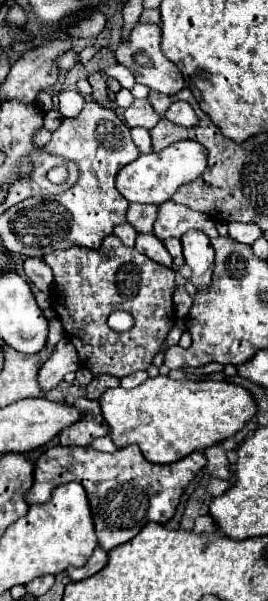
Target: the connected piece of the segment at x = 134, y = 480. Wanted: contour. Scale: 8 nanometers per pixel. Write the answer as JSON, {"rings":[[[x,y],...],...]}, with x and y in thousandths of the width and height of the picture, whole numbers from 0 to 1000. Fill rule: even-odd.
{"rings":[[[481,740],[466,747],[437,747],[429,754],[377,754],[340,744],[190,744],[131,767],[123,810],[93,824],[93,834],[116,837],[175,837],[190,817],[213,807],[287,800],[317,810],[340,854],[369,894],[369,910],[429,913],[474,900],[489,900],[549,870],[623,870],[690,820],[690,810],[728,797],[728,790],[772,774],[772,760],[743,754],[713,754],[690,764],[668,764],[638,774],[578,774],[534,764],[511,740]]]}

